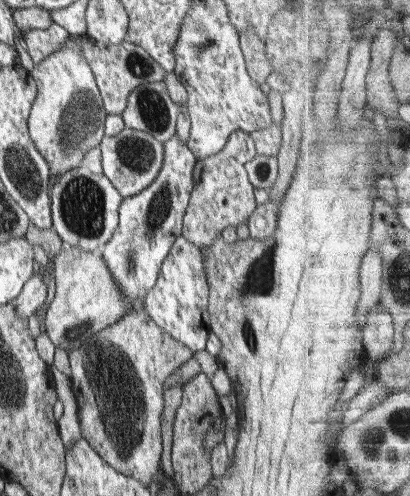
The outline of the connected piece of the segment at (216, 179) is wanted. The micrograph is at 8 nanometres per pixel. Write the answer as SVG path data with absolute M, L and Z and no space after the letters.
M236 130L232 132L224 148L211 157L201 158L193 172L194 190L189 206L183 216L181 235L194 246L202 249L214 243L224 228L238 228L247 222L258 206L254 197L254 187L250 182L245 164L257 155L256 145L250 133Z

